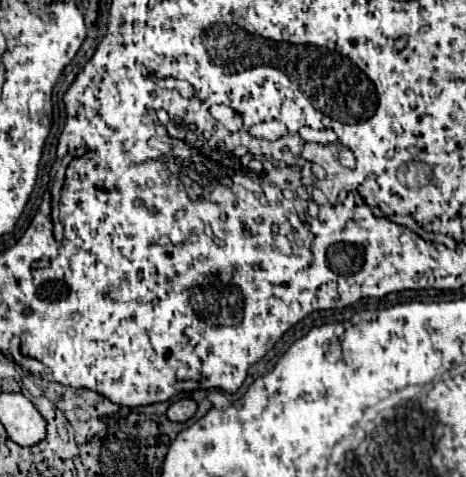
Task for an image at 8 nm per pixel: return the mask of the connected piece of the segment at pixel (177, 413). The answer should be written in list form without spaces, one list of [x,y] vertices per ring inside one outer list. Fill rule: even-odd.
[[[178,399],[170,405],[168,409],[168,419],[170,421],[188,421],[196,413],[198,403],[194,399]]]

